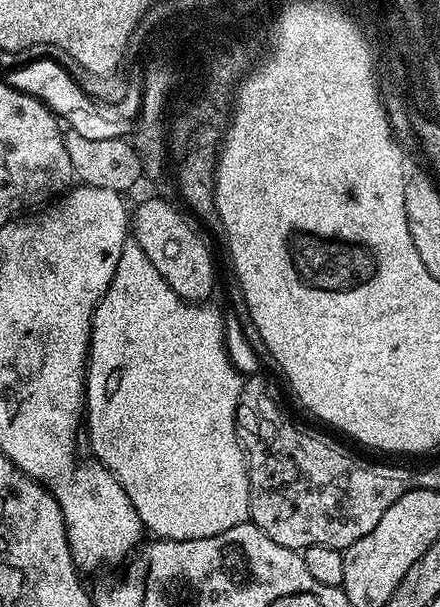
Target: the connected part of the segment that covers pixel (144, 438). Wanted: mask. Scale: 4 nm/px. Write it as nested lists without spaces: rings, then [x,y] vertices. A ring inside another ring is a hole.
[[[135,240],[125,241],[122,256],[118,258],[118,268],[106,295],[96,305],[92,316],[92,342],[88,345],[88,376],[86,378],[86,437],[92,448],[91,456],[105,465],[120,482],[122,491],[130,495],[134,511],[138,511],[145,530],[153,538],[166,541],[186,539],[206,539],[210,535],[222,535],[230,527],[238,527],[249,520],[248,515],[248,464],[244,461],[244,449],[236,435],[236,408],[240,393],[244,389],[245,378],[234,367],[228,354],[228,344],[224,341],[224,317],[208,303],[183,301],[175,291],[158,275],[158,267],[146,259],[146,251],[138,247]]]

